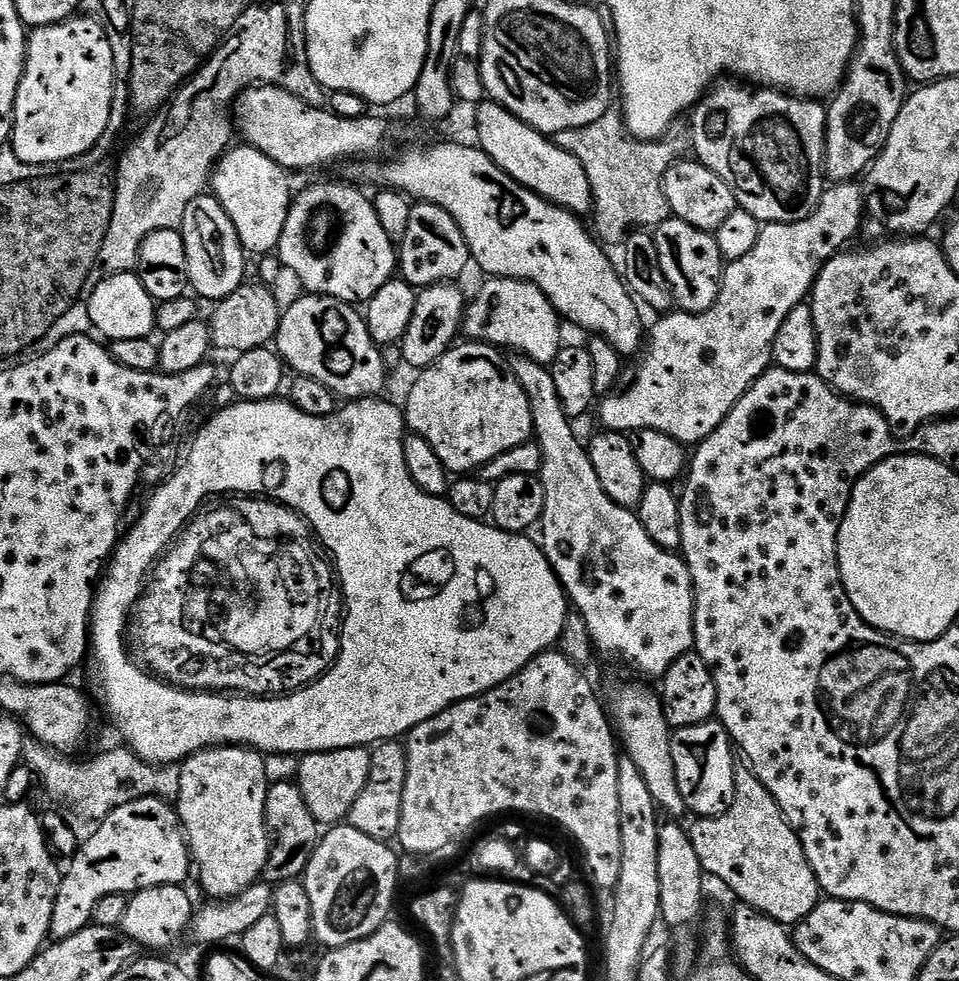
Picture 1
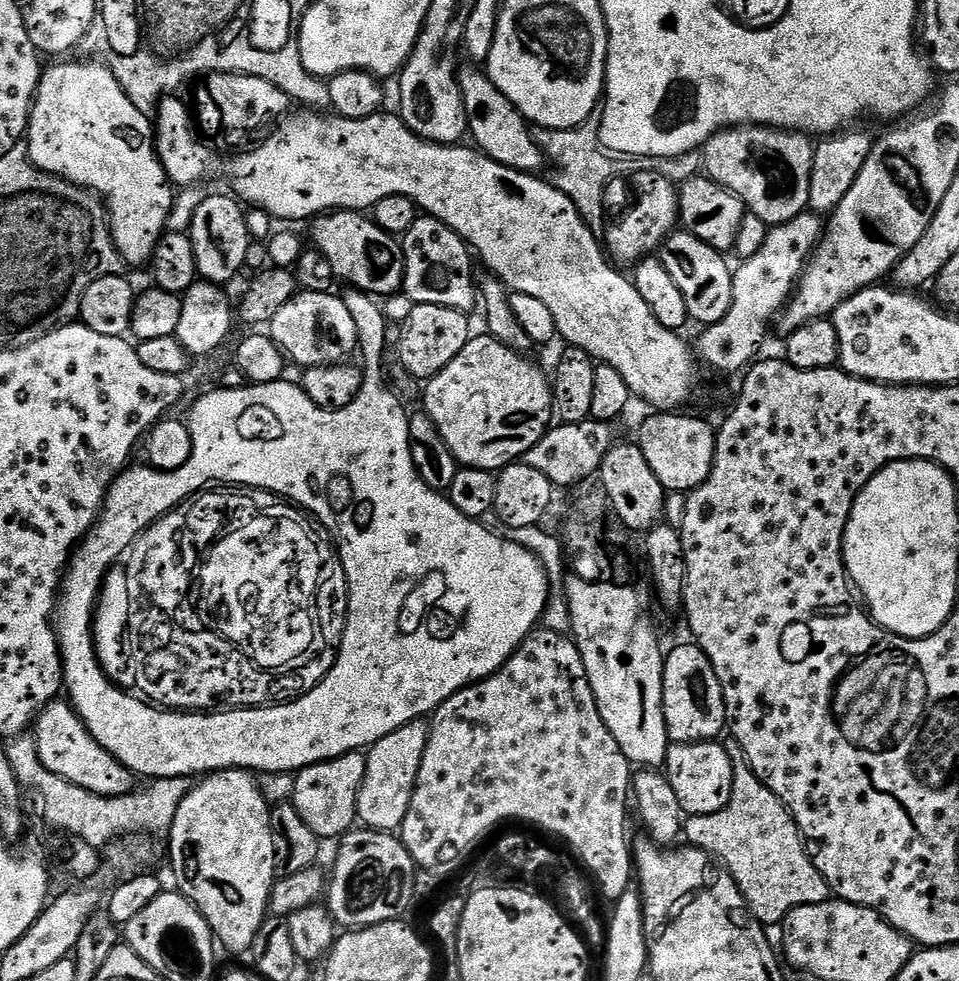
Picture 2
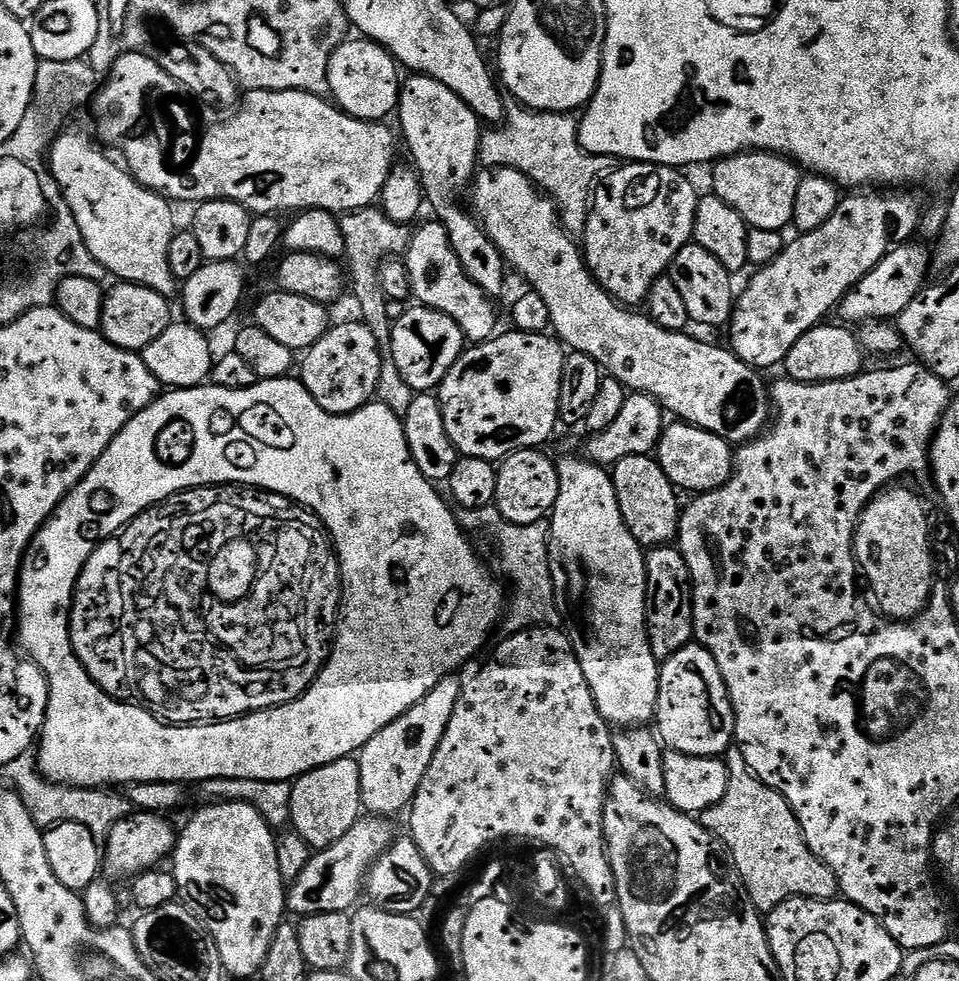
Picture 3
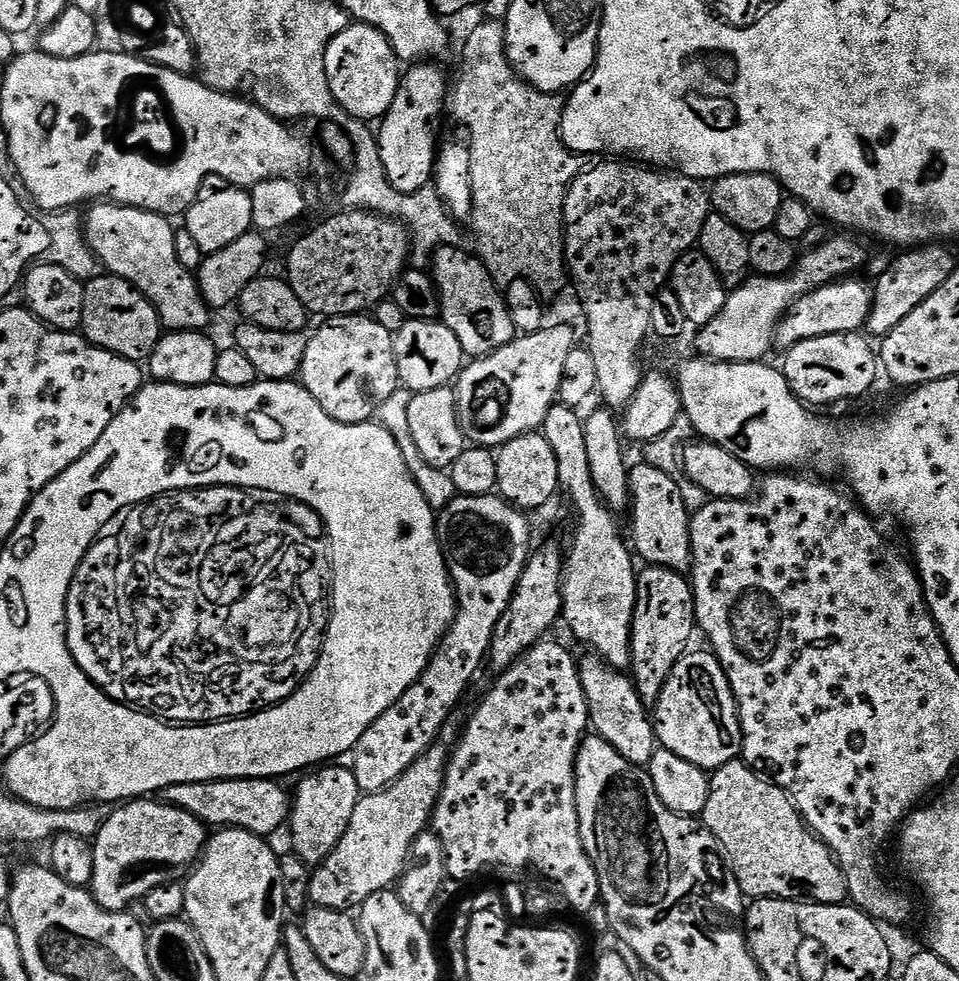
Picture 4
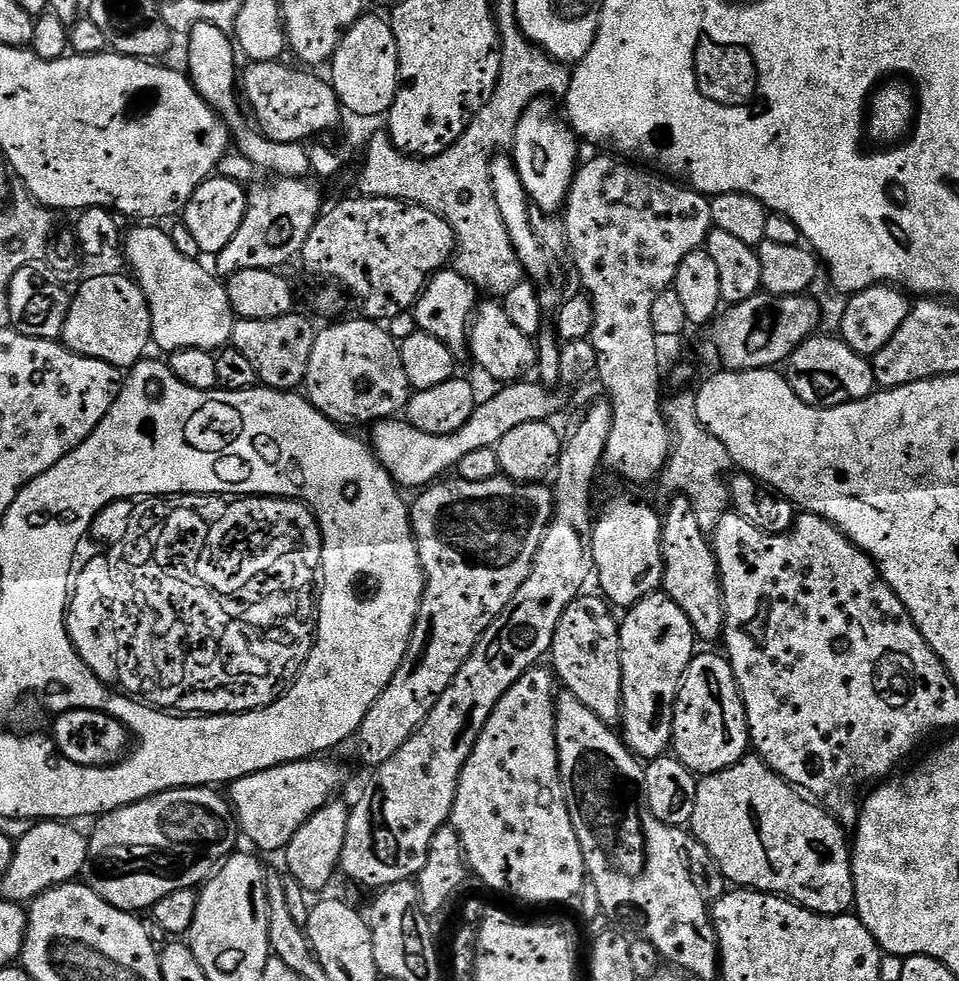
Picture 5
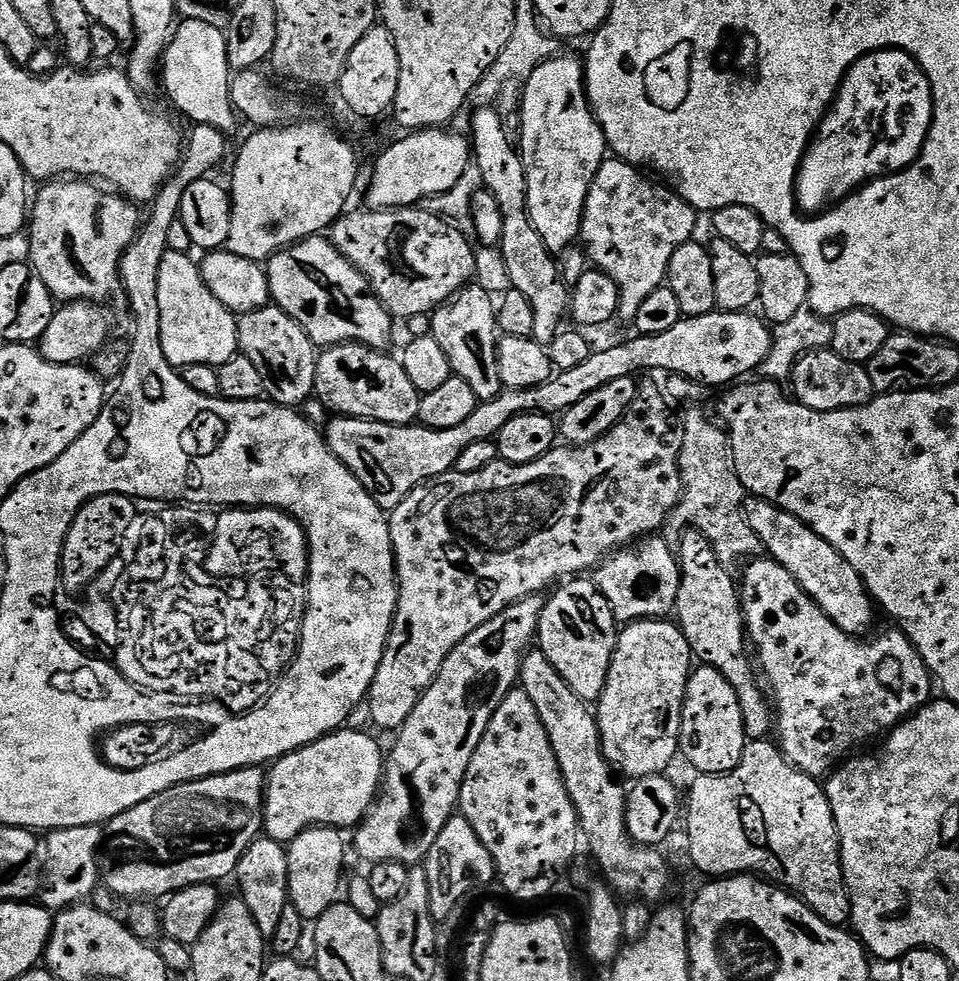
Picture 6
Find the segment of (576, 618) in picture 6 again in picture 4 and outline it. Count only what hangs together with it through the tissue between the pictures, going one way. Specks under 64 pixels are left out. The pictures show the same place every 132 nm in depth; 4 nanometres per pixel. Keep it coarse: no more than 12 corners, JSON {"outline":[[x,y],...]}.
{"outline":[[579,661],[591,731],[648,765],[656,726],[631,675]]}

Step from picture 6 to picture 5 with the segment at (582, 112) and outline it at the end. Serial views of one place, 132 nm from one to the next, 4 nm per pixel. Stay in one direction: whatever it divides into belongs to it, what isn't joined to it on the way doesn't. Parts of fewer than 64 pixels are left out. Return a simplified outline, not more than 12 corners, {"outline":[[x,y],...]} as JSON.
{"outline":[[547,99],[522,114],[510,155],[529,201],[559,213],[578,137]]}

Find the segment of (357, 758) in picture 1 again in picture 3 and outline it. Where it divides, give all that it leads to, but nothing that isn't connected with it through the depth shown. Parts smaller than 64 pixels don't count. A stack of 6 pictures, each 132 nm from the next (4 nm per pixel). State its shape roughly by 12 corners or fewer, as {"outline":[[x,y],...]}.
{"outline":[[360,765],[297,776],[290,824],[313,850],[362,818]]}

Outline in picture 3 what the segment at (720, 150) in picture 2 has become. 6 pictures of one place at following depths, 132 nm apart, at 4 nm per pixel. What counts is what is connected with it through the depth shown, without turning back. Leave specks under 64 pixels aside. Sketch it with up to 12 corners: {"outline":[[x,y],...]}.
{"outline":[[776,152],[715,161],[711,191],[749,229],[792,224],[802,172]]}

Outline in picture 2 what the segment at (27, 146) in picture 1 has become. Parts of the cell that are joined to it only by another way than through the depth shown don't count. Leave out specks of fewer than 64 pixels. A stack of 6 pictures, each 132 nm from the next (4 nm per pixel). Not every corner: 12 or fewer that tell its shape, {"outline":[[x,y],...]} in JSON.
{"outline":[[52,62],[28,116],[37,168],[106,201],[149,263],[174,185],[149,113],[104,64]]}

